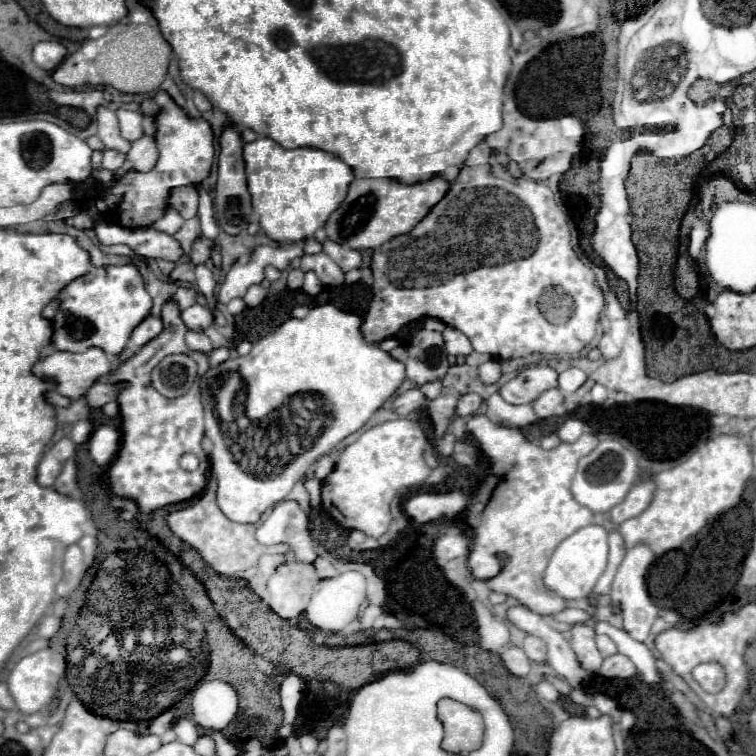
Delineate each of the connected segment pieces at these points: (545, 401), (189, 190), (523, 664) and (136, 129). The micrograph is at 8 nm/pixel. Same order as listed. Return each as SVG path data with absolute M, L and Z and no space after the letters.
M552 389L552 391L546 391L544 395L540 395L540 399L536 399L536 403L532 407L540 419L548 419L548 417L554 417L556 409L562 405L564 405L562 391Z
M192 185L184 187L172 187L168 195L170 207L174 207L184 219L196 217L198 213L198 191Z
M510 647L502 653L502 661L506 665L506 669L512 673L512 675L518 675L518 677L526 677L530 673L530 659L526 657L526 653L518 647Z
M118 109L116 115L118 115L118 121L120 121L120 131L122 131L122 137L124 137L124 139L136 141L136 139L144 137L144 129L142 129L142 113Z

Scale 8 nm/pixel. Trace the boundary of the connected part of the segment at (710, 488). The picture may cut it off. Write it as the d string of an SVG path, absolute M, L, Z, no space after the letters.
M718 435L706 441L688 461L650 477L656 479L656 495L650 507L620 525L626 547L648 543L657 557L670 549L678 549L688 537L702 531L702 527L720 513L736 507L742 501L746 481L752 475L752 453L748 445L736 435Z

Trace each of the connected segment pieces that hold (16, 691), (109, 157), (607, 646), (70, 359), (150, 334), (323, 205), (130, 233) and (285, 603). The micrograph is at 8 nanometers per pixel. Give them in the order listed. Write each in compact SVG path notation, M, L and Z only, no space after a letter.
M52 647L22 657L8 675L8 689L16 701L16 707L22 713L36 713L42 707L46 707L52 701L58 689L58 681L62 679L64 671L66 671L66 657Z
M106 149L104 155L102 155L102 167L110 169L110 171L116 171L124 163L124 159L126 159L126 155L122 155L118 151L112 151L112 149Z
M598 635L598 649L602 653L602 657L610 657L614 653L618 653L618 647L616 643L608 637L608 635Z
M90 347L84 353L52 349L34 367L36 375L56 383L56 391L72 401L80 399L92 387L92 383L108 371L110 359L98 347Z
M150 315L150 317L144 319L144 323L140 323L140 325L136 327L136 331L130 335L128 347L140 349L140 347L144 347L148 341L152 341L154 337L158 337L160 331L162 331L162 319Z
M268 137L244 145L244 163L252 207L260 215L260 227L272 241L298 243L326 225L328 215L340 207L354 179L352 169L320 149L284 149Z
M98 221L94 231L106 231L104 241L124 241L138 257L148 259L154 253L168 253L168 261L178 261L182 249L174 237L150 227L122 227L110 221Z
M284 561L272 573L268 589L264 593L264 601L282 619L294 619L294 615L304 613L304 609L308 607L318 581L320 577L314 563Z

